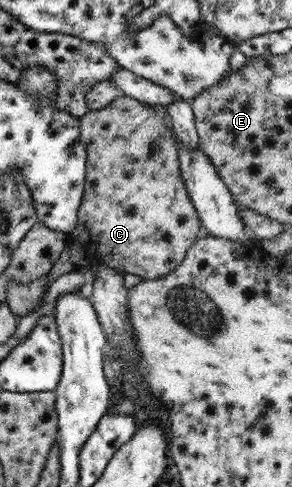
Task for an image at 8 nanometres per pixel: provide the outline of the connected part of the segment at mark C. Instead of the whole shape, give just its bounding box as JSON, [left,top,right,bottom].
[67,95,202,280]

